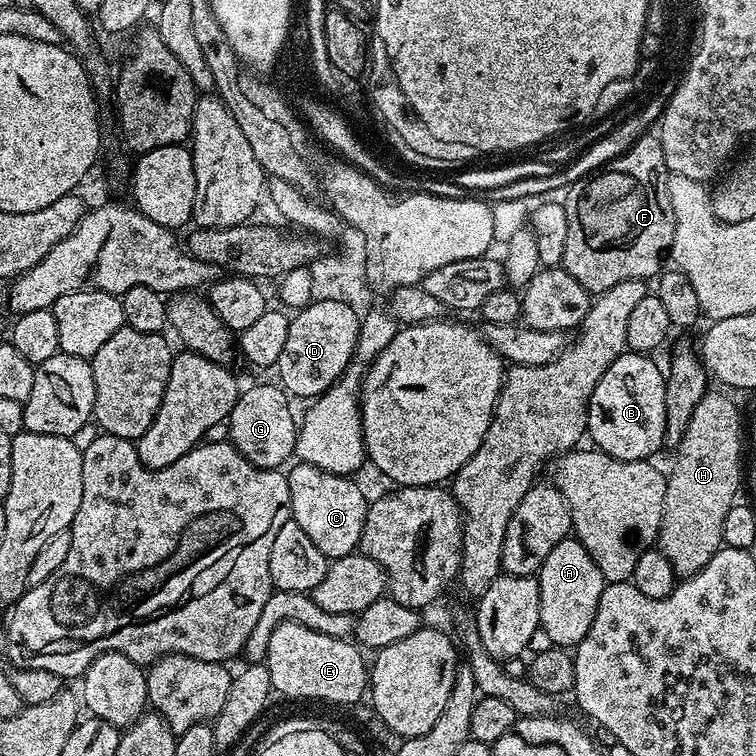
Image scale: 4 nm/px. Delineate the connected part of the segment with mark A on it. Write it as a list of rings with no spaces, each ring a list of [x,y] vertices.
[[[566,538],[546,554],[546,562],[542,562],[538,573],[540,582],[540,632],[548,635],[553,645],[572,650],[586,638],[586,630],[590,630],[594,622],[594,614],[598,614],[598,598],[602,598],[605,586],[604,575],[600,567],[590,558],[586,546],[575,538]]]

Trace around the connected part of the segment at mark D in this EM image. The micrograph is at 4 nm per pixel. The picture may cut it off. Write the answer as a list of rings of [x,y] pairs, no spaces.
[[[312,300],[291,317],[290,331],[286,333],[286,342],[282,346],[282,358],[278,358],[274,369],[275,375],[280,375],[280,387],[289,397],[323,396],[356,355],[360,322],[354,310],[338,301]]]

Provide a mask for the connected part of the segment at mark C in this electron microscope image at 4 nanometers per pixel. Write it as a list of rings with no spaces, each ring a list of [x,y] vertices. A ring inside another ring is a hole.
[[[293,464],[293,468],[286,472],[292,519],[298,526],[302,526],[302,531],[310,537],[310,542],[314,542],[314,546],[318,546],[318,550],[322,550],[329,561],[353,555],[360,546],[369,502],[362,498],[361,491],[352,478],[315,468],[313,464]]]

